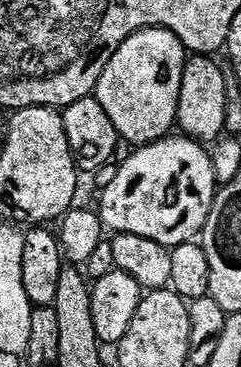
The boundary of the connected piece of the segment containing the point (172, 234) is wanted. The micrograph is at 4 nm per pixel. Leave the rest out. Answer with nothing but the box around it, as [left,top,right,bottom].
[98,135,217,247]

